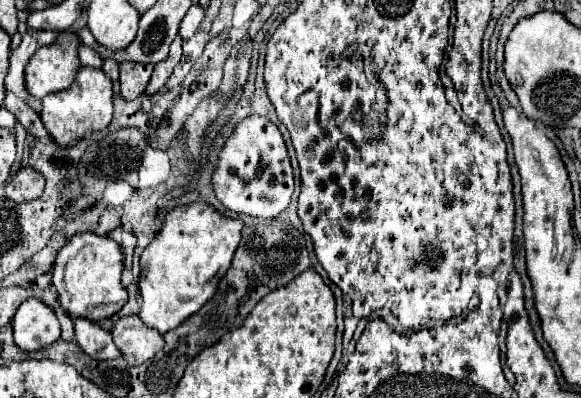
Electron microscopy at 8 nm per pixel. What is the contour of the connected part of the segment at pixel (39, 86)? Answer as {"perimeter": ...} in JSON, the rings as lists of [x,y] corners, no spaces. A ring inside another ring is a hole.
{"perimeter":[[[62,31],[56,41],[44,45],[40,51],[32,55],[24,69],[26,89],[34,99],[42,99],[48,93],[64,91],[72,85],[80,61],[78,61],[78,45],[74,31]]]}

